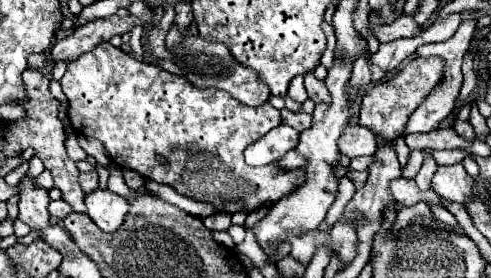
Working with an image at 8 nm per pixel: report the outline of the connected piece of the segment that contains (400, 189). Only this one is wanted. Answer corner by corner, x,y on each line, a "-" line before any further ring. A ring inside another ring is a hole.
402,176
398,180
394,180
390,190
392,190
396,202
402,204
402,206
414,206
420,200
424,200
428,204
434,204
434,206
444,206
444,202
438,198
436,192
432,192
432,188
430,190
420,190
414,180
406,180

